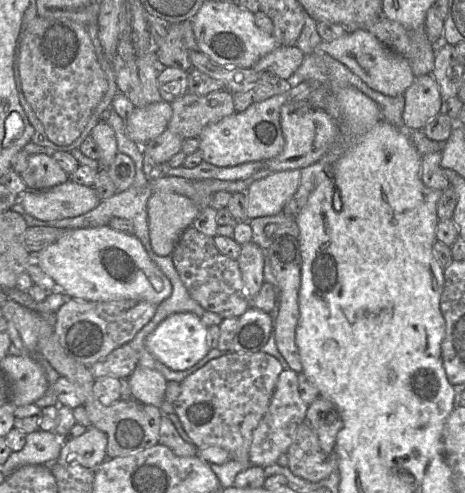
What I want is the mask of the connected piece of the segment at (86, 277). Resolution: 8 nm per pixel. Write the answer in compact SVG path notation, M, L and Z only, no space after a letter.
M109 226L67 229L57 242L30 253L29 264L38 265L71 298L86 301L133 299L159 305L172 292L169 279L151 260L139 239Z

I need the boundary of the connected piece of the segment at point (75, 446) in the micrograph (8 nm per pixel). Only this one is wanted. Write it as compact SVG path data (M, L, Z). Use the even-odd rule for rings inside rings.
M94 426L87 428L81 436L63 442L57 461L62 465L81 465L96 469L105 459L107 436Z

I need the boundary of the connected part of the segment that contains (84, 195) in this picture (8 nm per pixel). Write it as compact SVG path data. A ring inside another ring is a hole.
M70 180L46 190L26 190L20 196L25 212L41 221L79 216L95 208L101 201L92 187Z

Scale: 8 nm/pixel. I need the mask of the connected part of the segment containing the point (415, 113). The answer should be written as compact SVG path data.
M431 74L415 77L404 93L403 124L406 131L422 131L439 114L440 89Z

